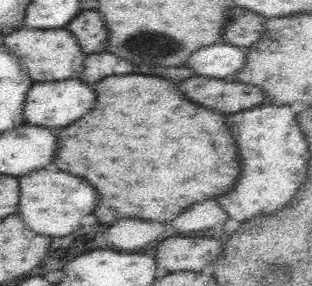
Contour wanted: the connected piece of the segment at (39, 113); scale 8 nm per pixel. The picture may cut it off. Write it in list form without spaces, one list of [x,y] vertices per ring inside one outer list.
[[[78,79],[72,81],[52,81],[52,83],[36,83],[26,93],[23,109],[23,121],[26,124],[40,127],[66,127],[78,121],[86,111],[96,103],[96,93],[90,85],[84,85]]]

